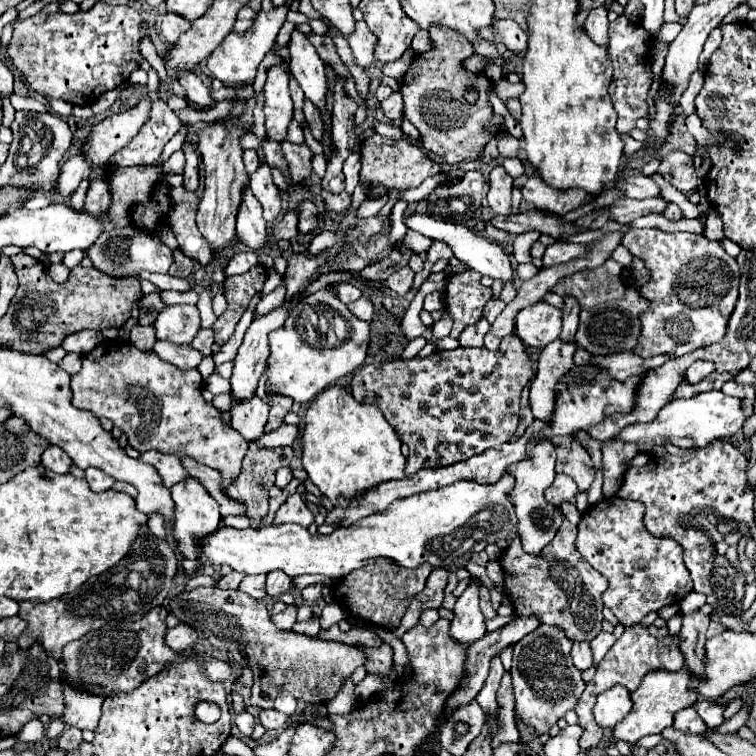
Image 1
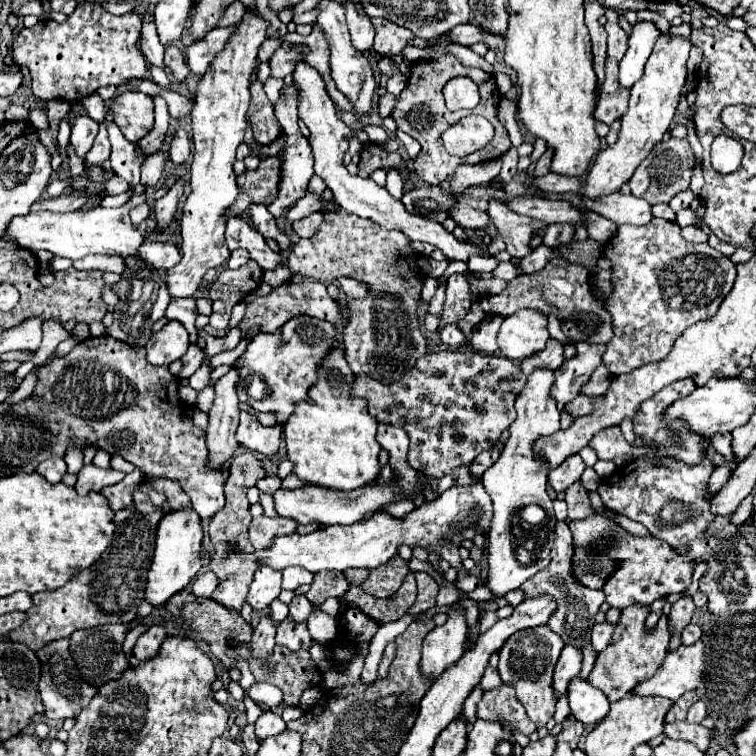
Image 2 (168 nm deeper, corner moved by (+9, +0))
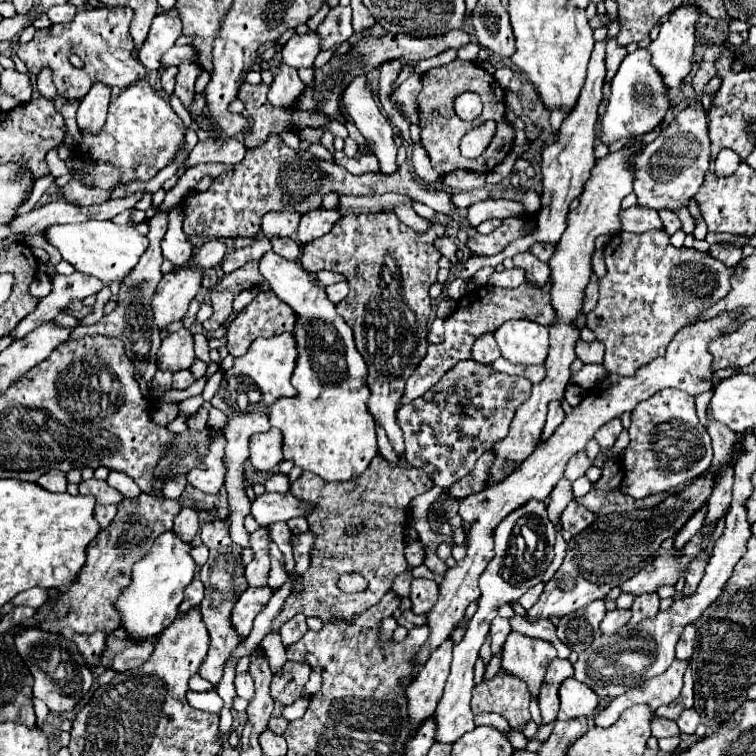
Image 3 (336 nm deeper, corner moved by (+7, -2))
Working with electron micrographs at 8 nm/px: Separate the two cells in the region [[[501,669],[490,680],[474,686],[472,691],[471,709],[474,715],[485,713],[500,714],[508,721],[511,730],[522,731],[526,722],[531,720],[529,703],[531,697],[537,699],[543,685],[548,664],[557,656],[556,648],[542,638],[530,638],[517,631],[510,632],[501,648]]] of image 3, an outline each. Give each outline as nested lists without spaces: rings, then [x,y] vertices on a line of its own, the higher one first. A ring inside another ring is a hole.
[[[512,631],[501,652],[501,669],[522,679],[528,685],[531,697],[537,699],[548,664],[557,657],[553,644]]]
[[[500,669],[492,679],[474,686],[471,709],[474,715],[500,714],[508,721],[511,730],[522,731],[526,722],[531,720],[530,699],[528,685],[518,676]]]

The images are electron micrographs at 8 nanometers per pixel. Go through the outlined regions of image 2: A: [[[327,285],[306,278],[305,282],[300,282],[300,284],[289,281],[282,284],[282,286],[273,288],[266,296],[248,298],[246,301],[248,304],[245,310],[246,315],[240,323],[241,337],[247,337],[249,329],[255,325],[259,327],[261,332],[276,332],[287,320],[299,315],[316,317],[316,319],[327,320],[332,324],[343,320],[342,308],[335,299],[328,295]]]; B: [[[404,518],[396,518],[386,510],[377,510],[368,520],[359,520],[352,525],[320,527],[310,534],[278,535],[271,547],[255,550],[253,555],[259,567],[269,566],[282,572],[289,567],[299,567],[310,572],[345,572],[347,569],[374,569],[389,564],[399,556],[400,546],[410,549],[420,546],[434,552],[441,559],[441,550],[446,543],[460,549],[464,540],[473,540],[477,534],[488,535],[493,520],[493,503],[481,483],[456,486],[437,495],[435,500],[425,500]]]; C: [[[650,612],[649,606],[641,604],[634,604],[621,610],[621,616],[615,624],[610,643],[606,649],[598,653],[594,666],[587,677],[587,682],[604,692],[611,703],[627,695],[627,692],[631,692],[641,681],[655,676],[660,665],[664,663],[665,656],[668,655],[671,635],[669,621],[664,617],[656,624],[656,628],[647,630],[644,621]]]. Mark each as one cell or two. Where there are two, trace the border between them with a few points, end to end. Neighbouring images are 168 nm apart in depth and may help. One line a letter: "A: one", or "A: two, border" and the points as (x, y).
A: one
B: one
C: one

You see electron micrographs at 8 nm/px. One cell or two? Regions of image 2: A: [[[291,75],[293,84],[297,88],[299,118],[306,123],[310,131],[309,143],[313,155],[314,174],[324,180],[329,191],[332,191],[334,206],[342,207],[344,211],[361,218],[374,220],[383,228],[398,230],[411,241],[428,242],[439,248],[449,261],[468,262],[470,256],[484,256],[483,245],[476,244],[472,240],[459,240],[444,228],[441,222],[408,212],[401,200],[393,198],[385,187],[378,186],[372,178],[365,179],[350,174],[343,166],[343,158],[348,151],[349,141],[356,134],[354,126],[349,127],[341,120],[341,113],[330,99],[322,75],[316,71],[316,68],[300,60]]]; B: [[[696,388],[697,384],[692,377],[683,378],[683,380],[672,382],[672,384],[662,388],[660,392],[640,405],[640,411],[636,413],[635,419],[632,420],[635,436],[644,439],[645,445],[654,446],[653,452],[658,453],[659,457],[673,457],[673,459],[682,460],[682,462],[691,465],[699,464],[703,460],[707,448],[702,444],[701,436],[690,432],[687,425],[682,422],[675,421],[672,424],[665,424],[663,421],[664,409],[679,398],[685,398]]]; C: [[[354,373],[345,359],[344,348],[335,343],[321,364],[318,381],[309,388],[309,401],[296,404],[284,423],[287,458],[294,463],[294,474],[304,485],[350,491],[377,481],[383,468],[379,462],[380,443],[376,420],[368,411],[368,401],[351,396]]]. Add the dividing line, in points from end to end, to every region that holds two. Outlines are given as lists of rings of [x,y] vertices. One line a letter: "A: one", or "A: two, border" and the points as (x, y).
A: one
B: one
C: one

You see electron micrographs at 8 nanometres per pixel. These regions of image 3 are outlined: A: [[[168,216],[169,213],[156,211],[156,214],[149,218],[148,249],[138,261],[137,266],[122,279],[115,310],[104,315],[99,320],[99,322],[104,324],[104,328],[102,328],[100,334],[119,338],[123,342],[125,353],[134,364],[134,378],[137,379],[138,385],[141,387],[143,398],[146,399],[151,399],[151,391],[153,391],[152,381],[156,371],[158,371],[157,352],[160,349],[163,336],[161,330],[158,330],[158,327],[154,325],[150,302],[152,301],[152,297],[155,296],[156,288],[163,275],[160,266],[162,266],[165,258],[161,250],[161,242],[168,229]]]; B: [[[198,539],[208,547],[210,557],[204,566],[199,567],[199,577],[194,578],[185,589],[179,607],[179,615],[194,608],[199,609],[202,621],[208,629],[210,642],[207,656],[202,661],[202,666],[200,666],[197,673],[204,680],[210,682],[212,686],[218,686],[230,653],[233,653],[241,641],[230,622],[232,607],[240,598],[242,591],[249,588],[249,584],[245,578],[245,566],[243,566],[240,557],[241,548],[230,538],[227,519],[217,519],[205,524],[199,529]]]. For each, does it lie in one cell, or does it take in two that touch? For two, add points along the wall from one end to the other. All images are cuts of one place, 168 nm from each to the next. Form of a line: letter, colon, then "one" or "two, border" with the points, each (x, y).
A: one
B: two, border (199, 576), (199, 580), (204, 588), (199, 608)

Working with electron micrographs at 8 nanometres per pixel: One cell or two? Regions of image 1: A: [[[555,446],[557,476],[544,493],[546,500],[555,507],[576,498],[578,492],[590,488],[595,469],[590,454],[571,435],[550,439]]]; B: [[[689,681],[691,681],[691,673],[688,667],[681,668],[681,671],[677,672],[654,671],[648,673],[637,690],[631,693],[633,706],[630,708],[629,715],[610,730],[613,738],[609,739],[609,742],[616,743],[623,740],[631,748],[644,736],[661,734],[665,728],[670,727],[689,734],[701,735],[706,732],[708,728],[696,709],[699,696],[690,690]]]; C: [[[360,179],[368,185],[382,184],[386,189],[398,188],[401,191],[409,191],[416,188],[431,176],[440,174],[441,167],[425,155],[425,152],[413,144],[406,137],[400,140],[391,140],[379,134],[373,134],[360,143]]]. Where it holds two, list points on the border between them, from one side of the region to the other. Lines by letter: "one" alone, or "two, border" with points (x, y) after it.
A: two, border (557, 473), (559, 471), (567, 473), (576, 484), (578, 491)
B: two, border (695, 705), (693, 704), (681, 709), (674, 716), (672, 726)
C: one

